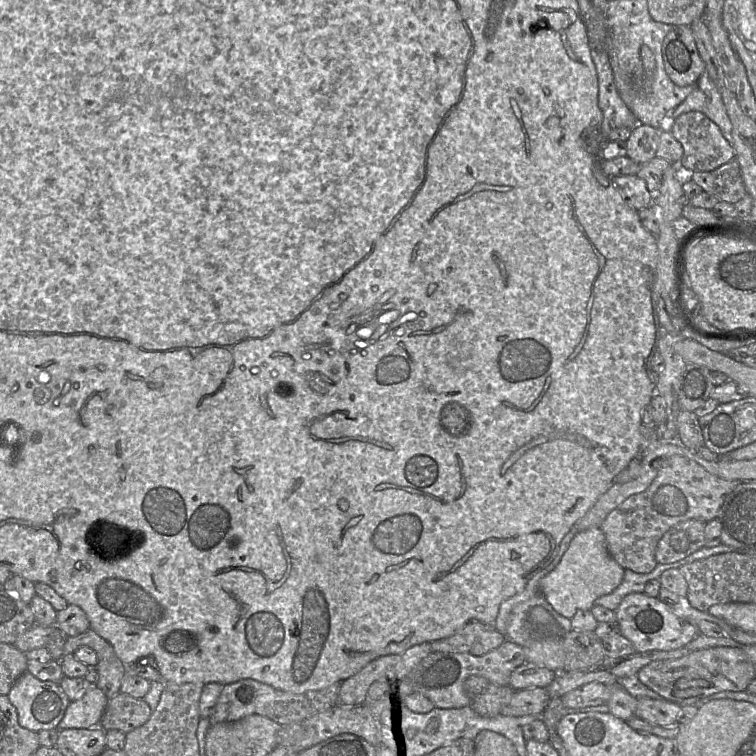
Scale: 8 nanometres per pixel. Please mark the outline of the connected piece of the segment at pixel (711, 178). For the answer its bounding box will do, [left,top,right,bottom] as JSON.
[683,158,747,204]

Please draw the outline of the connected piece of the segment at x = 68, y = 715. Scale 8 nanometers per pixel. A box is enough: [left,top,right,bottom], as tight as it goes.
[56,685,108,731]

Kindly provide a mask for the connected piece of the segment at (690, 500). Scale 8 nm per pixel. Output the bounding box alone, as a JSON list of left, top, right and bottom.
[600,455,742,574]

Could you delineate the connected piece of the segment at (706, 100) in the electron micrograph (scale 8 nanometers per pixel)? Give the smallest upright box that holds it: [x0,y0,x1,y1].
[667,70,733,144]

